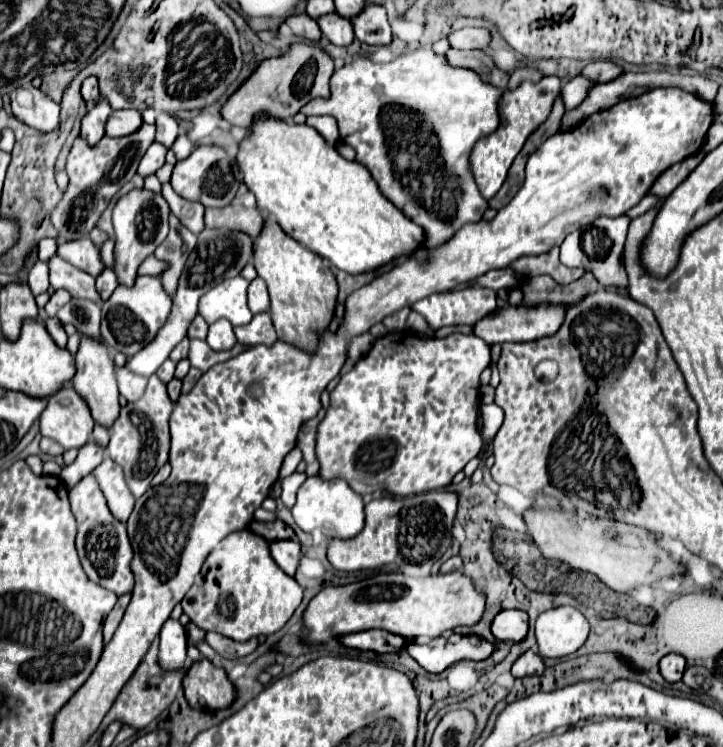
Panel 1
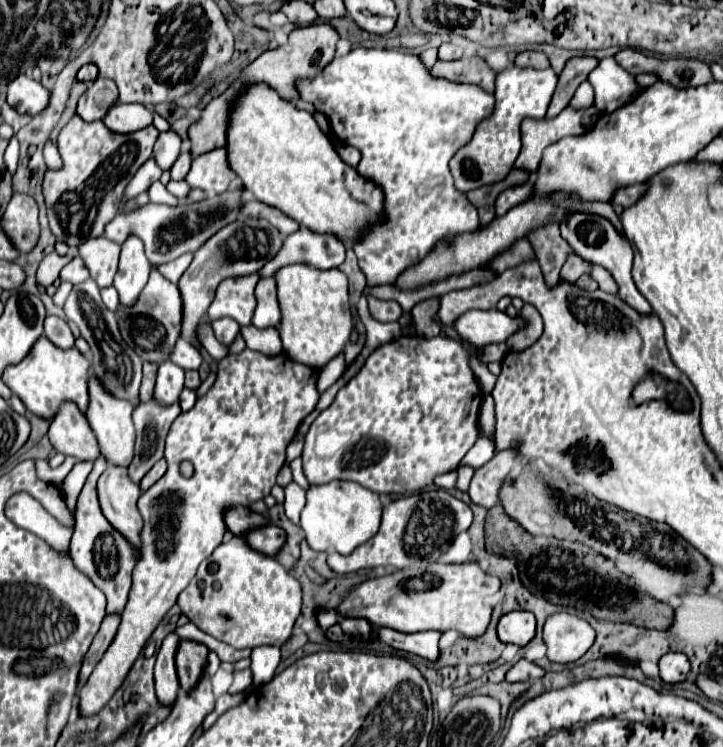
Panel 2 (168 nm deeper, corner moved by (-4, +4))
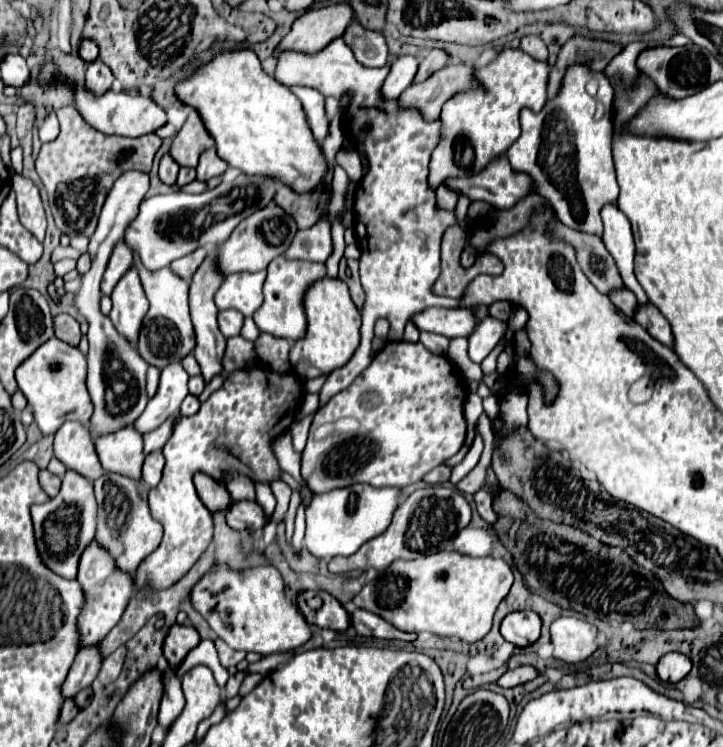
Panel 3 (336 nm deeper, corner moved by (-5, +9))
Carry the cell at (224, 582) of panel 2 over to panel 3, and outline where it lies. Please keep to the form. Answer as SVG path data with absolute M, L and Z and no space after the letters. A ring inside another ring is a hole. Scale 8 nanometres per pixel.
M215 564L193 584L189 596L193 608L233 650L269 656L293 650L311 638L311 626L299 614L297 606L287 602L285 582L275 566L233 570L227 564Z

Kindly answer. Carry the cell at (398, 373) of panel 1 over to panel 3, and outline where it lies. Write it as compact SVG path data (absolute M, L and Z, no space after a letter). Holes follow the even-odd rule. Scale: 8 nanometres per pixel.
M387 342L375 354L373 362L361 372L361 376L353 380L351 386L335 394L325 406L315 412L303 450L301 476L313 494L323 494L333 488L345 488L357 482L365 482L379 488L405 488L409 484L417 484L429 470L441 466L445 460L449 460L461 450L467 432L467 422L463 414L465 400L467 390L461 382L461 376L445 354L433 354L421 342ZM341 416L359 420L359 430L353 434L335 434L325 440L314 440L315 431L321 424L333 423L333 420Z

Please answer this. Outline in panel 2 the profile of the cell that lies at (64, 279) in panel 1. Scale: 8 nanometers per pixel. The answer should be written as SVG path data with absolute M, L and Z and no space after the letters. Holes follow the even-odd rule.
M76 255L76 257L62 269L62 273L60 273L60 279L62 279L62 281L70 281L70 283L74 283L74 285L86 281L88 277L90 277L88 267L84 265L84 261L82 261L80 255Z

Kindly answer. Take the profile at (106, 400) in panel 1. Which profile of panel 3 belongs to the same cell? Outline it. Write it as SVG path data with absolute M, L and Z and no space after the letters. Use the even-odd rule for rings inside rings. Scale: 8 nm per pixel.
M133 424L117 430L117 434L105 434L105 438L95 438L95 448L101 466L107 472L117 472L135 480L141 478L141 466L145 460L143 440Z

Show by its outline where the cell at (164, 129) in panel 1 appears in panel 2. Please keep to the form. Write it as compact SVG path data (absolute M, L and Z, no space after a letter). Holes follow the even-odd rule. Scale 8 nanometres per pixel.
M174 131L160 133L160 137L158 137L156 145L154 145L154 161L162 171L172 169L174 161L180 155L180 145L182 145L182 141Z

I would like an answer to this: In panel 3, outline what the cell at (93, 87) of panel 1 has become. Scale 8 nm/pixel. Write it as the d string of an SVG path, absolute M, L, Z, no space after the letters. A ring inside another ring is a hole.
M83 40L83 42L81 42L81 48L79 48L79 56L81 56L85 62L97 60L97 46L95 46L93 42Z

